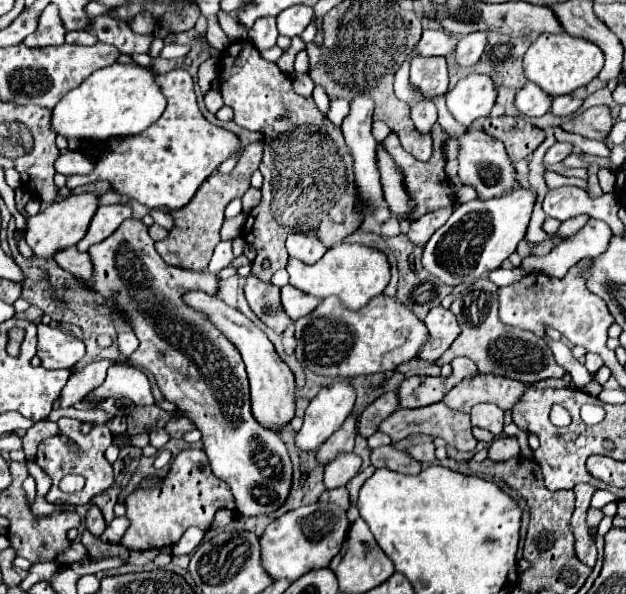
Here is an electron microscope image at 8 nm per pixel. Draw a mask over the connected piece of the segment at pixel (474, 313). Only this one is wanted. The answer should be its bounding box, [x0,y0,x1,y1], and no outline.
[438,278,564,382]

